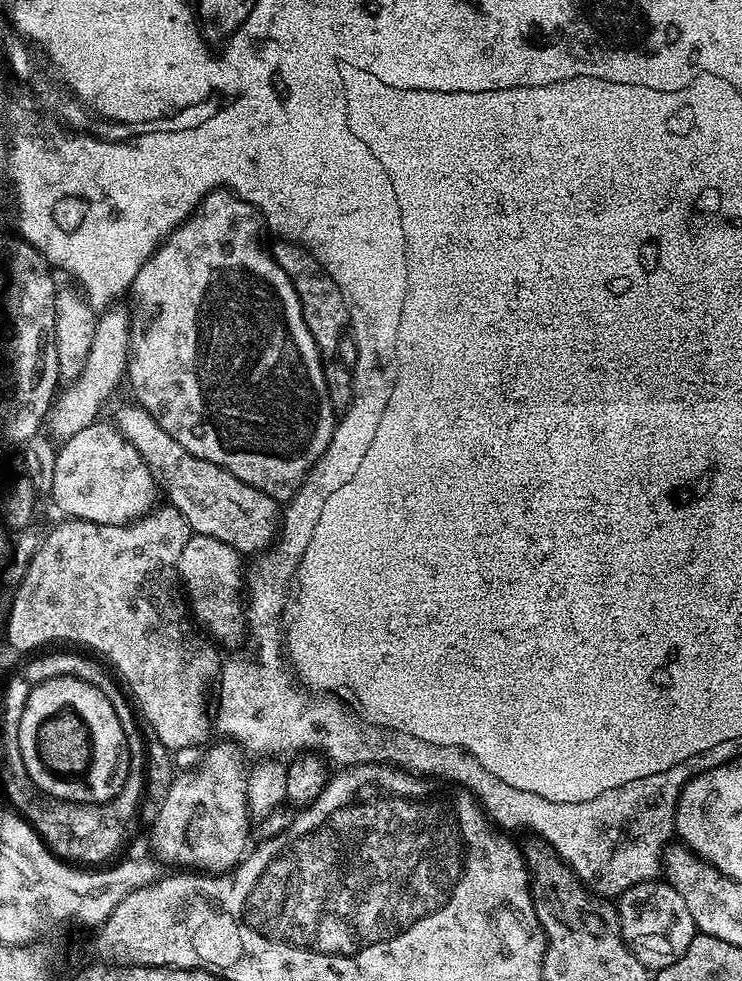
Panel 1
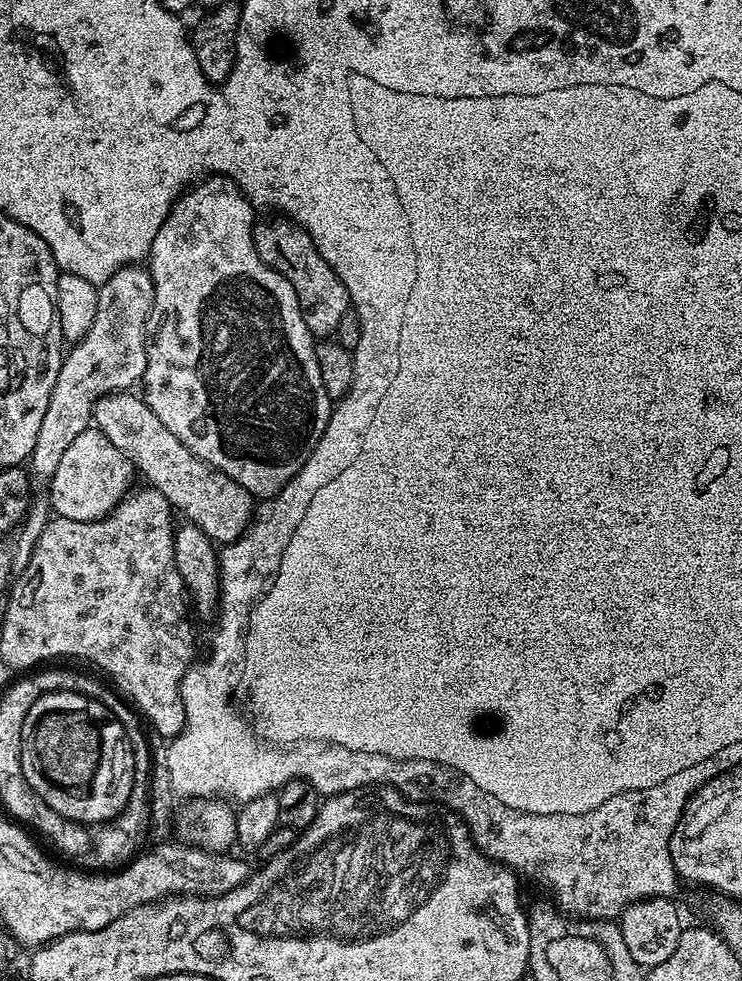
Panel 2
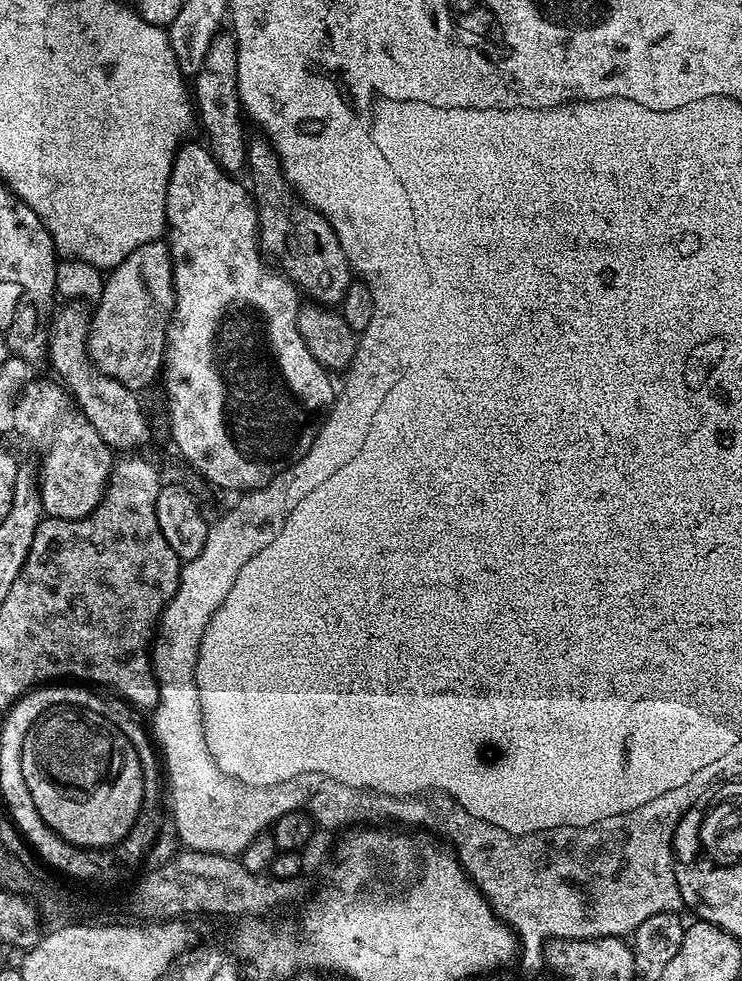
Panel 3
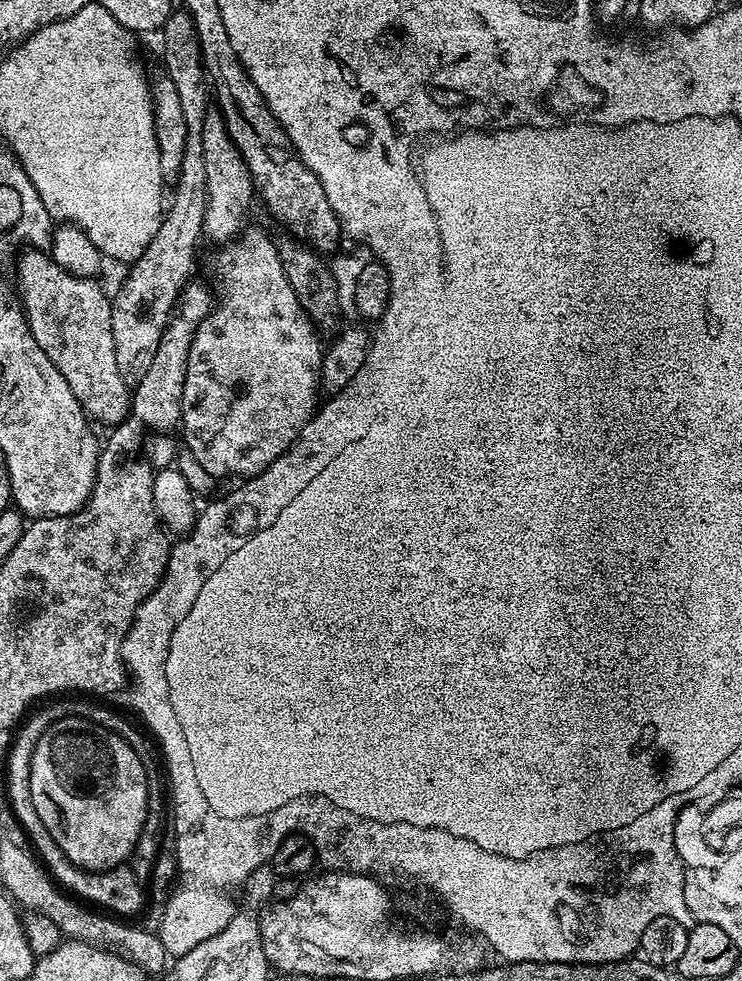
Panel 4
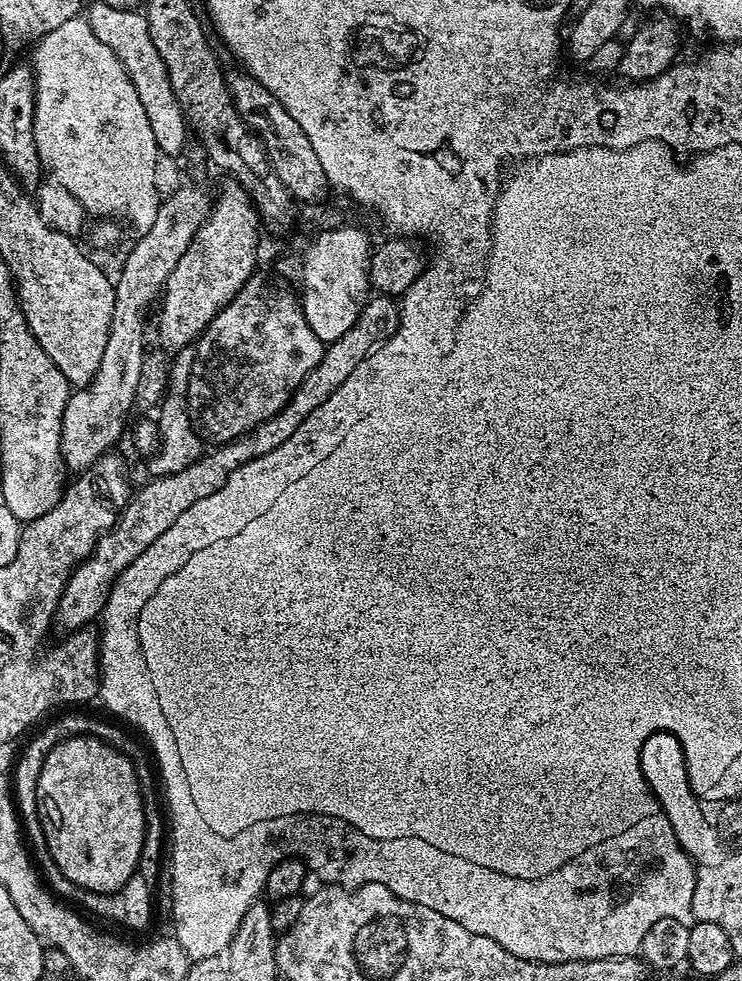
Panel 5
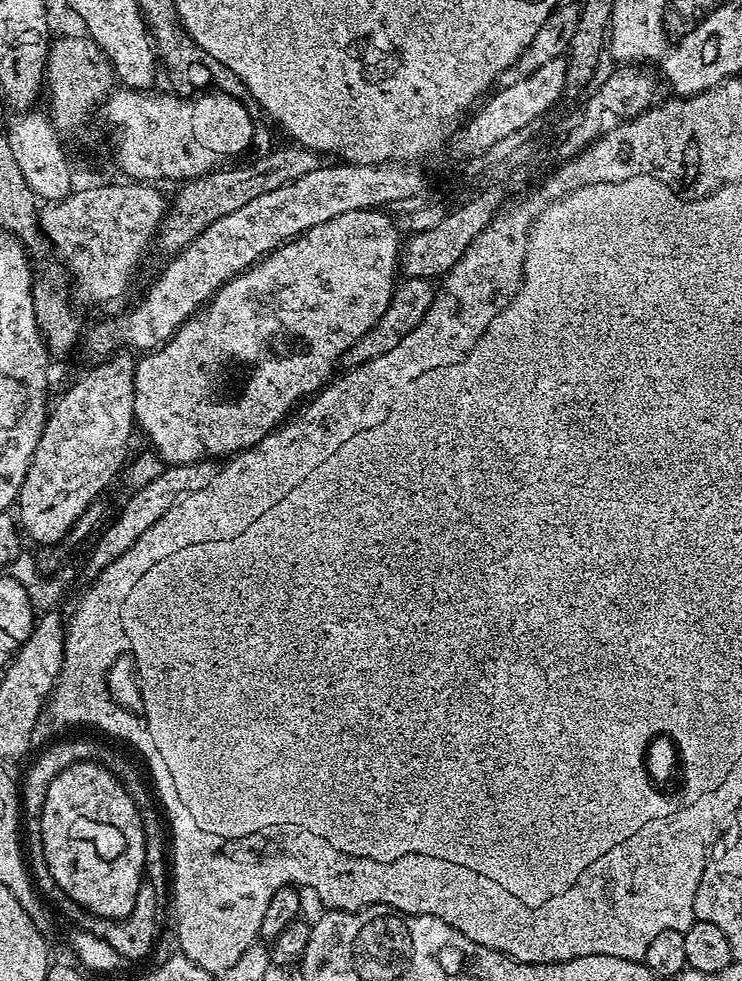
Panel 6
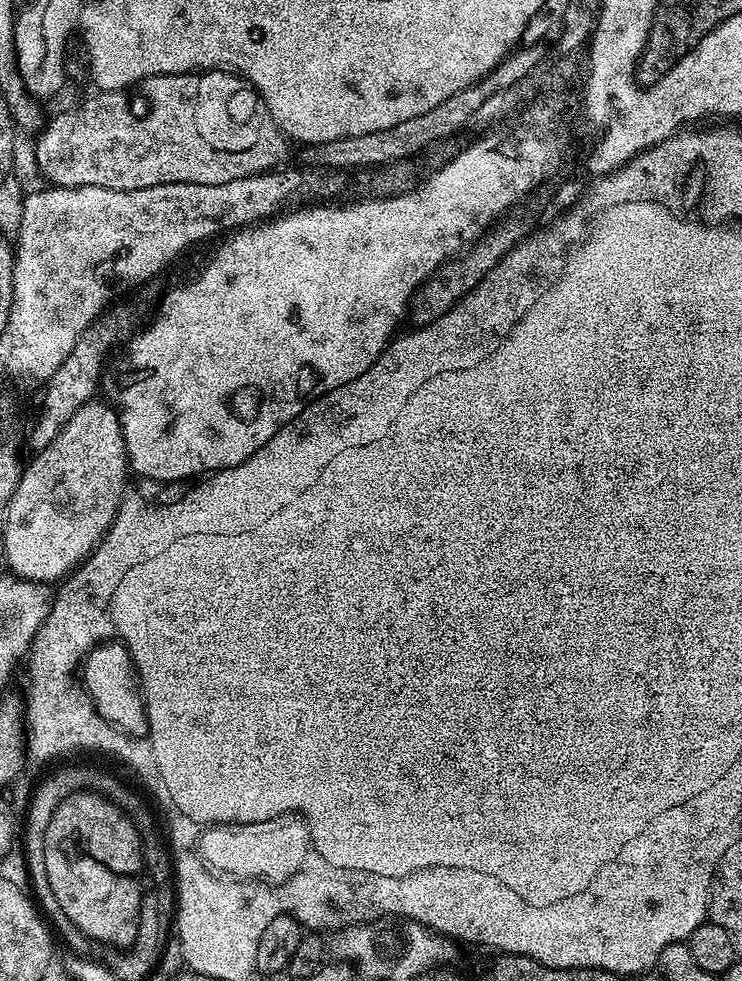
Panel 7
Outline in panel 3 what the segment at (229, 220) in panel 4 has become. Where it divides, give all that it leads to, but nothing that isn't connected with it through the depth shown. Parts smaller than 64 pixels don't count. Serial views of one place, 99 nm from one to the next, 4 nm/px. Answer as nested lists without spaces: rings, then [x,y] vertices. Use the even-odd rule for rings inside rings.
[[[221,30],[210,42],[206,50],[204,65],[194,77],[194,108],[198,113],[198,124],[204,127],[208,135],[206,147],[216,159],[218,166],[229,174],[240,174],[245,171],[248,158],[248,145],[244,136],[242,109],[240,107],[240,91],[236,88],[238,78],[238,46],[235,35],[231,31]]]

